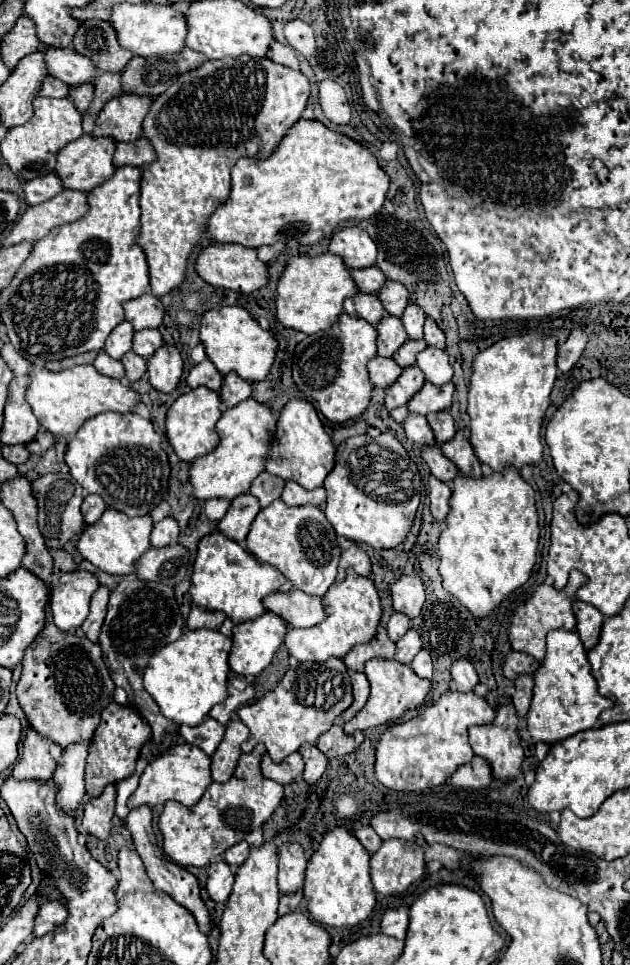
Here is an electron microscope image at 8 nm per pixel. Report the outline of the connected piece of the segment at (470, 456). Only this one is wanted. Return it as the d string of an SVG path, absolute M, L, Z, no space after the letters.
M457 433L449 443L443 443L441 451L447 459L451 459L457 465L457 469L463 473L463 477L469 477L469 479L481 477L481 463L473 453L471 443L467 443L461 433Z

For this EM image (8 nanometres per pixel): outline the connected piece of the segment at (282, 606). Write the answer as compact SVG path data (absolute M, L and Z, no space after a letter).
M299 589L265 597L265 607L267 611L283 617L293 627L313 627L327 617L323 599L319 595L307 595Z

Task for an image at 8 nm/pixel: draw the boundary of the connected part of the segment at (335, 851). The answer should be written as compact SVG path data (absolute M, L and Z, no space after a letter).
M335 827L325 833L319 849L307 863L307 877L303 887L307 909L317 923L327 927L353 927L371 915L377 899L369 875L369 853L375 853L381 843L381 837L371 827L359 829L355 835L345 827Z

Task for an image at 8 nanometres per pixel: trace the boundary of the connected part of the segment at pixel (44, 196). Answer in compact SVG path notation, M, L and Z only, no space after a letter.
M49 173L41 179L27 181L23 187L25 187L25 201L29 205L39 205L39 203L55 197L57 193L65 191L65 185L57 173Z

